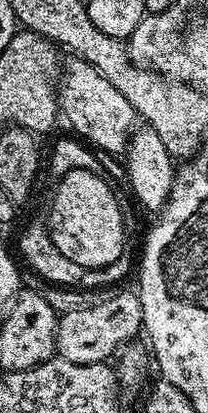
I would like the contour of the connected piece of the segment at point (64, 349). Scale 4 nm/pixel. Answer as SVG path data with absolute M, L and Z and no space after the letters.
M137 291L111 295L100 306L89 310L69 311L58 318L56 330L56 352L61 359L77 364L105 364L123 346L142 332L142 307Z

